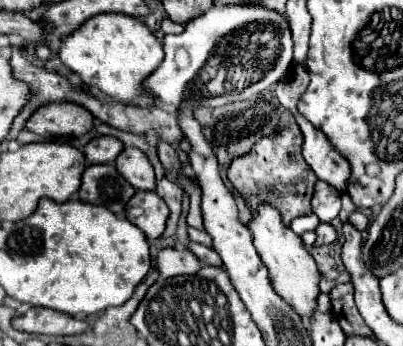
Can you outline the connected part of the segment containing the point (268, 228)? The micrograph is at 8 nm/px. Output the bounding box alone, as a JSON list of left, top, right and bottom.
[248,204,320,318]

